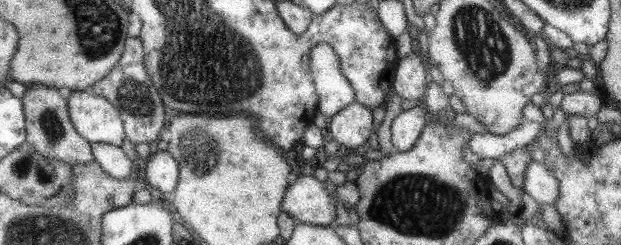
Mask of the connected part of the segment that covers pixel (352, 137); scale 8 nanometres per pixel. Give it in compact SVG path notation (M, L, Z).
M353 102L329 119L332 140L350 149L362 147L371 135L371 111Z

